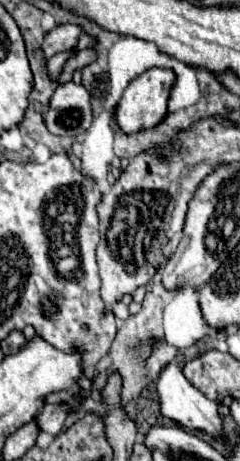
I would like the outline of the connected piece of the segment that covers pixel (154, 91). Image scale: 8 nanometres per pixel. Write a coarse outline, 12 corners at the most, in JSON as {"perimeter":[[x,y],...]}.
{"perimeter":[[147,69],[117,105],[125,133],[155,127],[167,115],[175,73]]}

